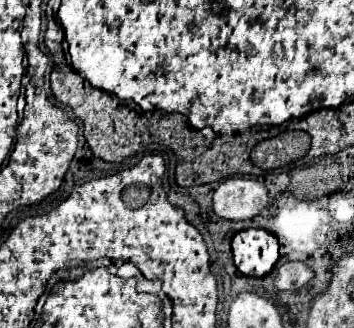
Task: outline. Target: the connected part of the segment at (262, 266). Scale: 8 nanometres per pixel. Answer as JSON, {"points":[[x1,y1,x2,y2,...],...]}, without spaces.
{"points":[[262,228,240,230,232,238,232,254,236,268,254,278,266,276,274,268,274,260,280,258,276,236]]}

